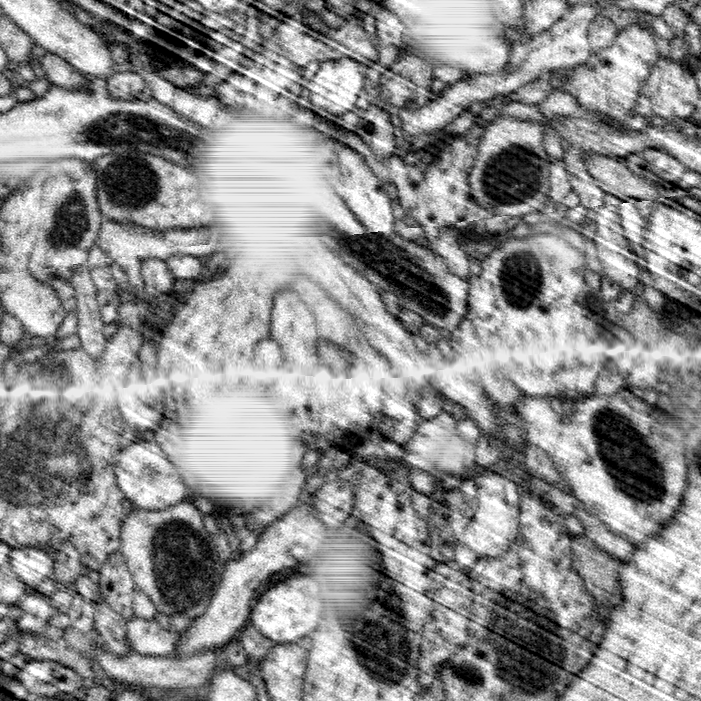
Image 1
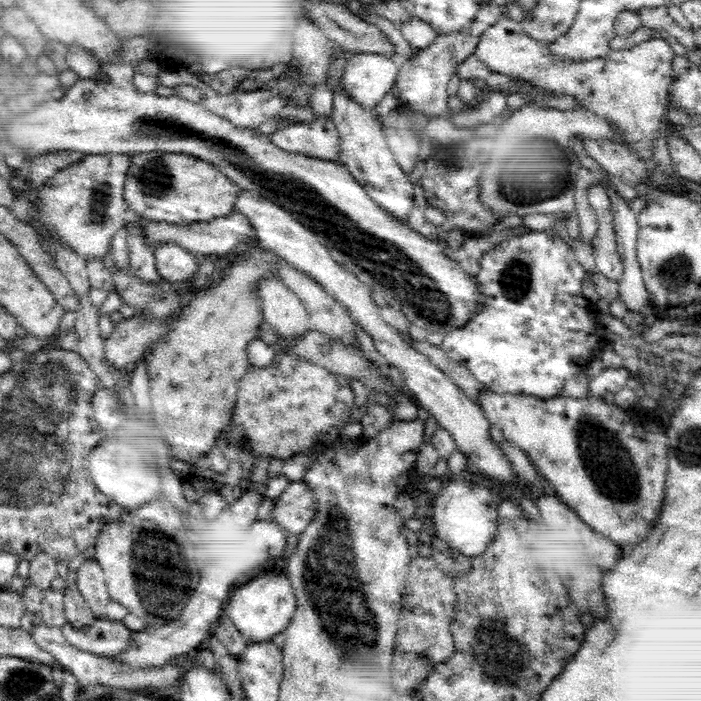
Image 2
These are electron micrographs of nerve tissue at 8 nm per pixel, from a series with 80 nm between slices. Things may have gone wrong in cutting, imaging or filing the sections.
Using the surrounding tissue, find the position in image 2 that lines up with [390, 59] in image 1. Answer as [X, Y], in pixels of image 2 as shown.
[414, 57]

